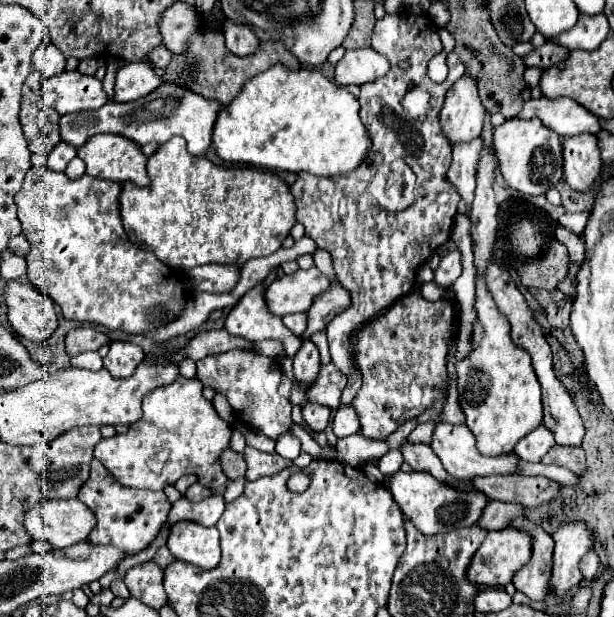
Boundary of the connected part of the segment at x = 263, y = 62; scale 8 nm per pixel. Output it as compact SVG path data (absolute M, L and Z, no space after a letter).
M199 29L197 35L191 37L189 41L189 49L183 55L173 55L169 67L165 69L165 79L167 83L177 83L181 87L187 87L203 97L209 99L217 99L221 103L221 107L225 107L227 103L233 101L233 97L237 97L237 93L243 89L245 81L253 79L255 75L271 69L273 65L281 63L287 69L299 69L299 61L283 47L283 43L261 43L257 53L251 57L235 57L231 51L227 51L225 47L225 39L221 31L209 31L209 29Z

